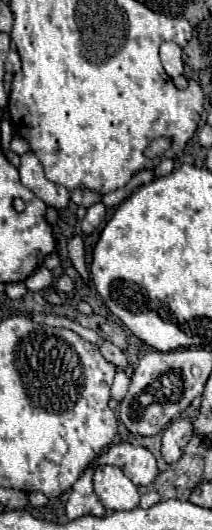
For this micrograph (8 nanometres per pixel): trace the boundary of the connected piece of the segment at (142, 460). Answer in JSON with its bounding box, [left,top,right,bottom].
[96,443,158,485]

